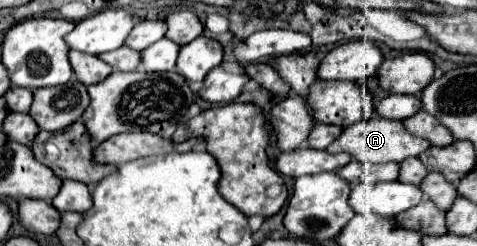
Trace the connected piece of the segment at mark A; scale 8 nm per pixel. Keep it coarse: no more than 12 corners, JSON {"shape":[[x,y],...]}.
{"shape":[[364,119],[346,127],[328,153],[360,163],[400,163],[428,141],[402,123]]}

